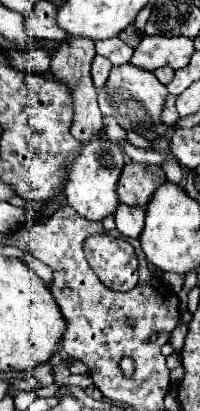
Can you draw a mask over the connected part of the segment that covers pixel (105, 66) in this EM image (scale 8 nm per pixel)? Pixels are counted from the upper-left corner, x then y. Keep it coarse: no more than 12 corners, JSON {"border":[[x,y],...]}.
{"border":[[95,56],[91,76],[97,88],[105,84],[111,62]]}

